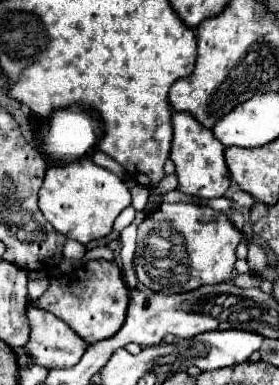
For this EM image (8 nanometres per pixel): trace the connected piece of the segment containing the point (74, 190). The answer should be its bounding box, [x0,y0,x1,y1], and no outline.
[38,157,130,243]

